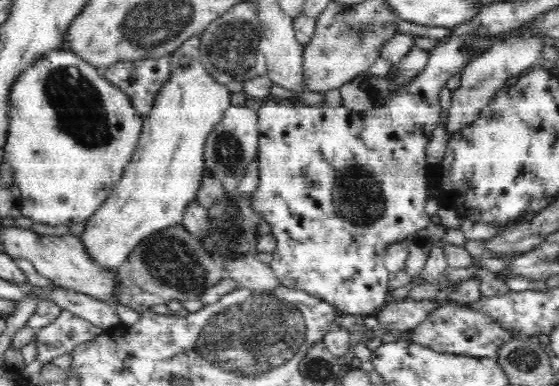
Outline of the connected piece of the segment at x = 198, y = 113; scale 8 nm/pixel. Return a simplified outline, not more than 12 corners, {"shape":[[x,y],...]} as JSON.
{"shape":[[201,34],[170,54],[118,185],[80,241],[100,267],[180,225],[232,93]]}

